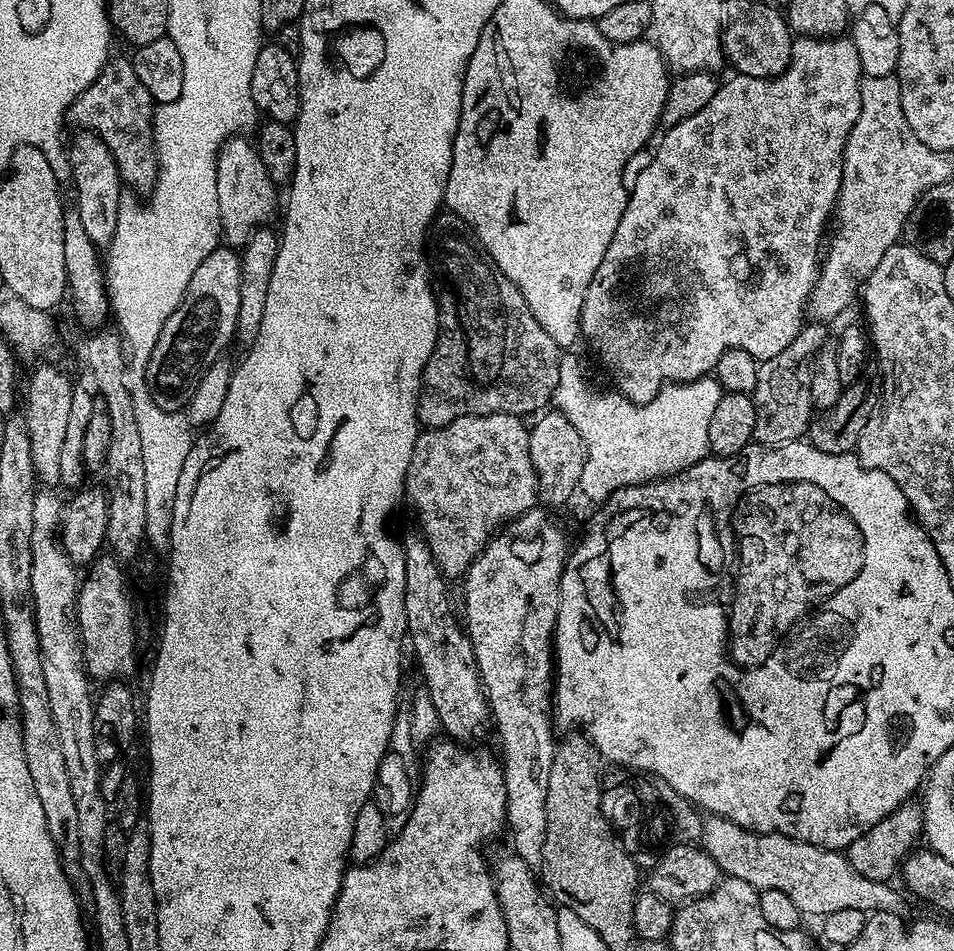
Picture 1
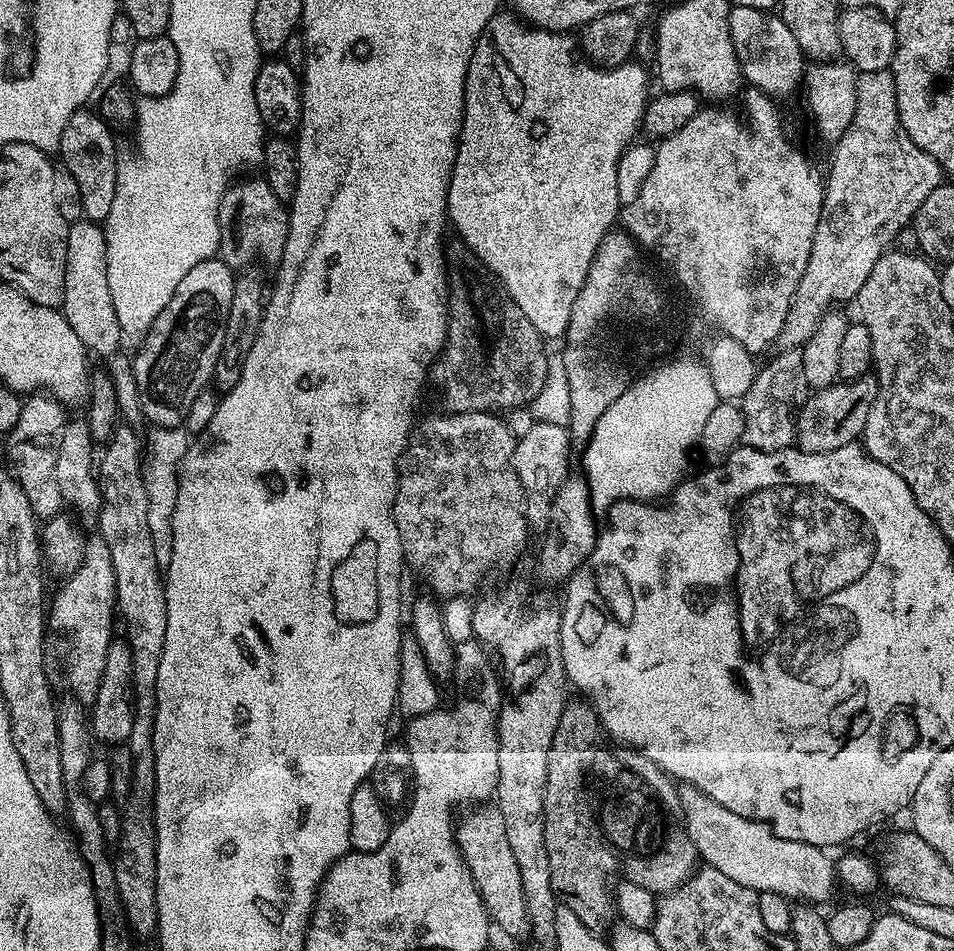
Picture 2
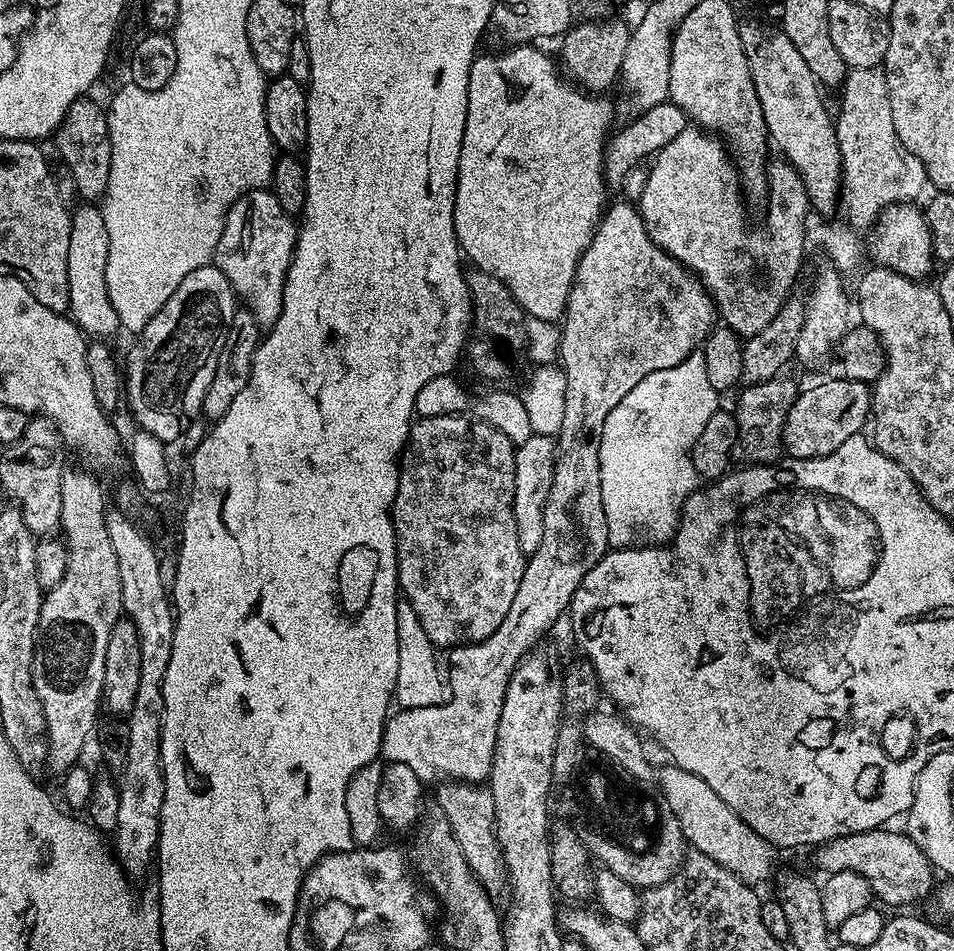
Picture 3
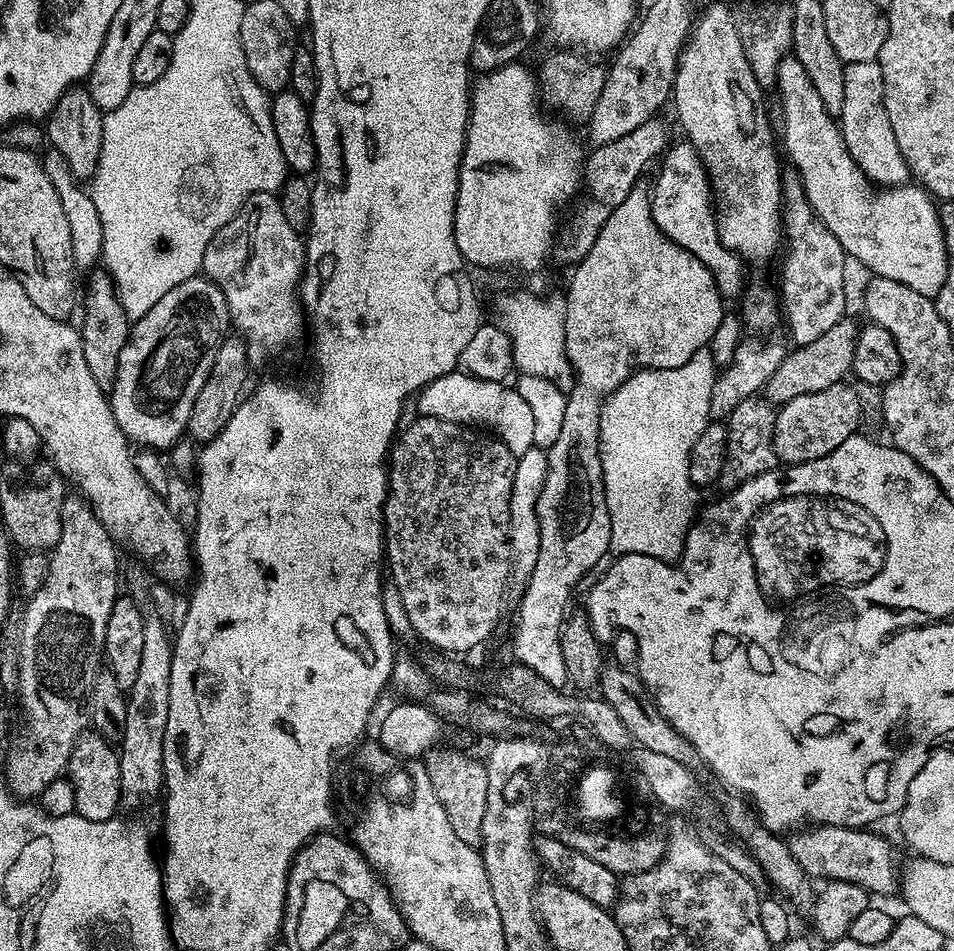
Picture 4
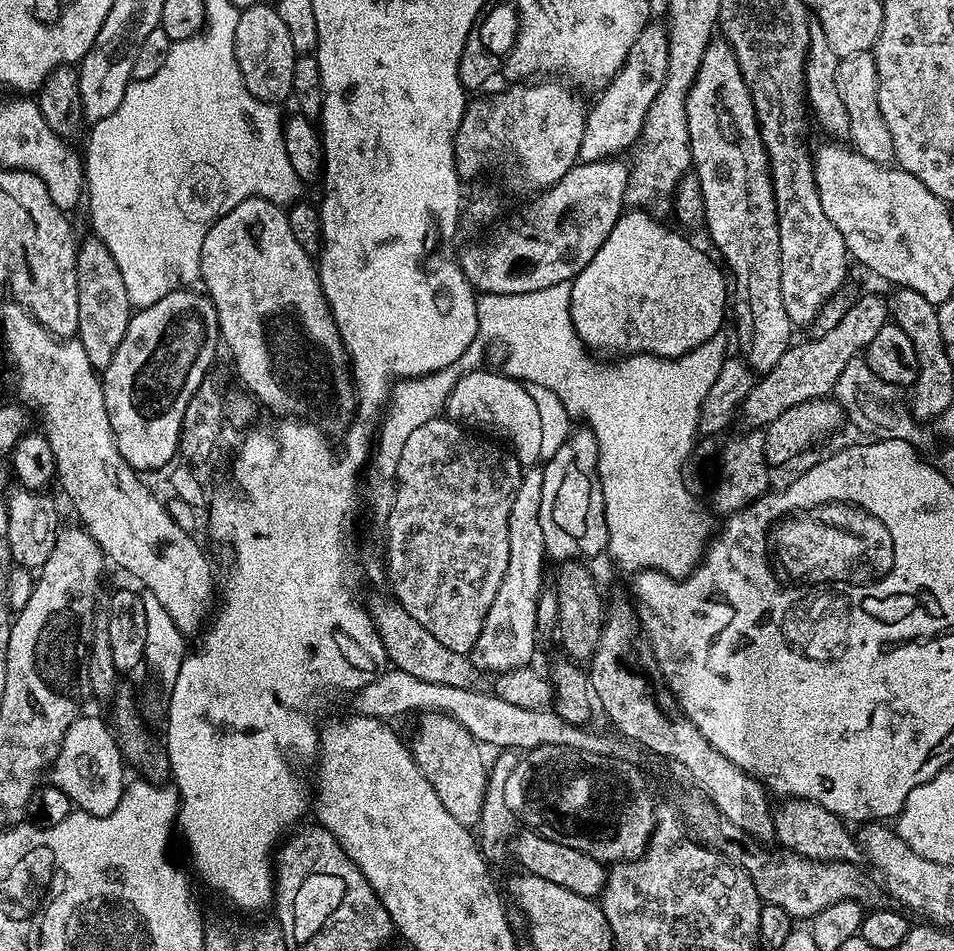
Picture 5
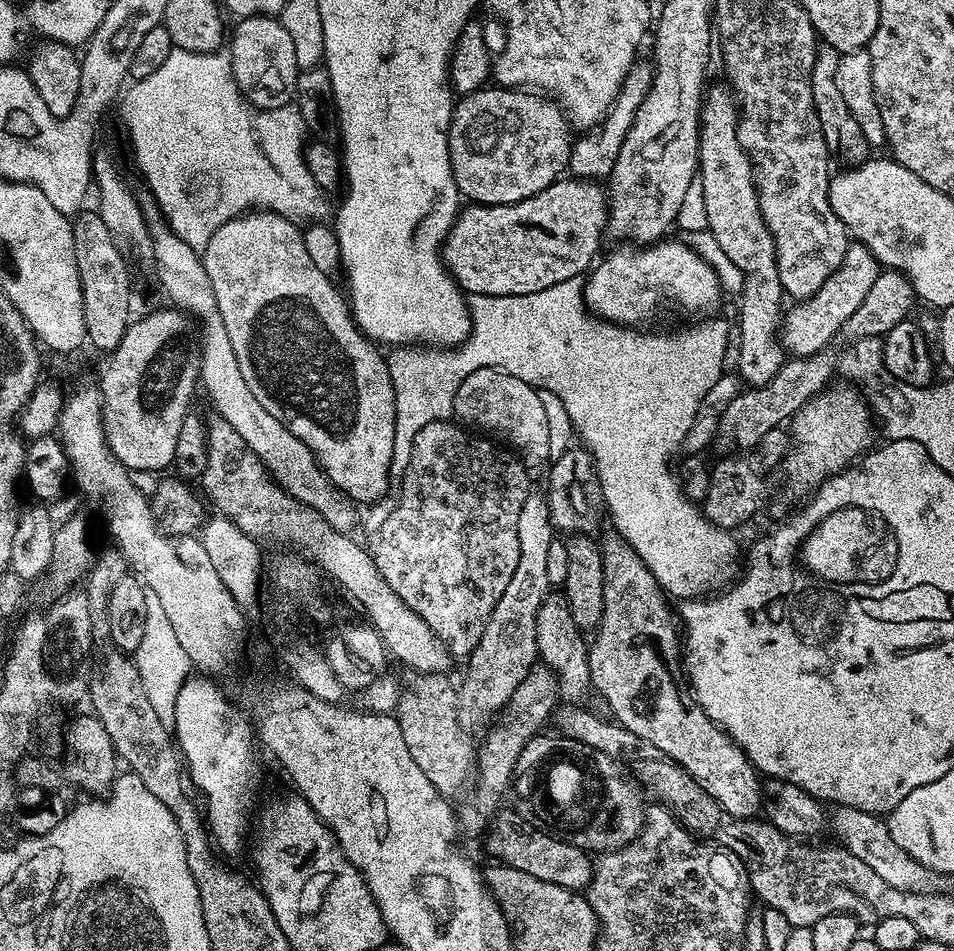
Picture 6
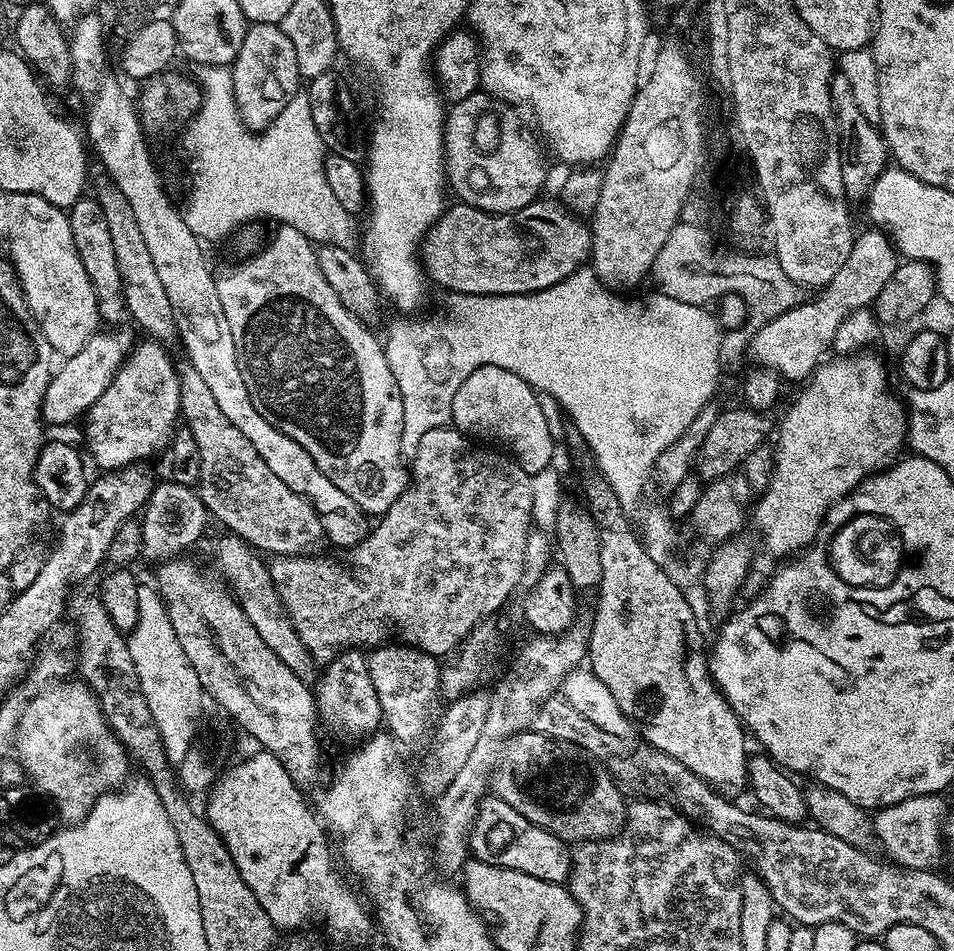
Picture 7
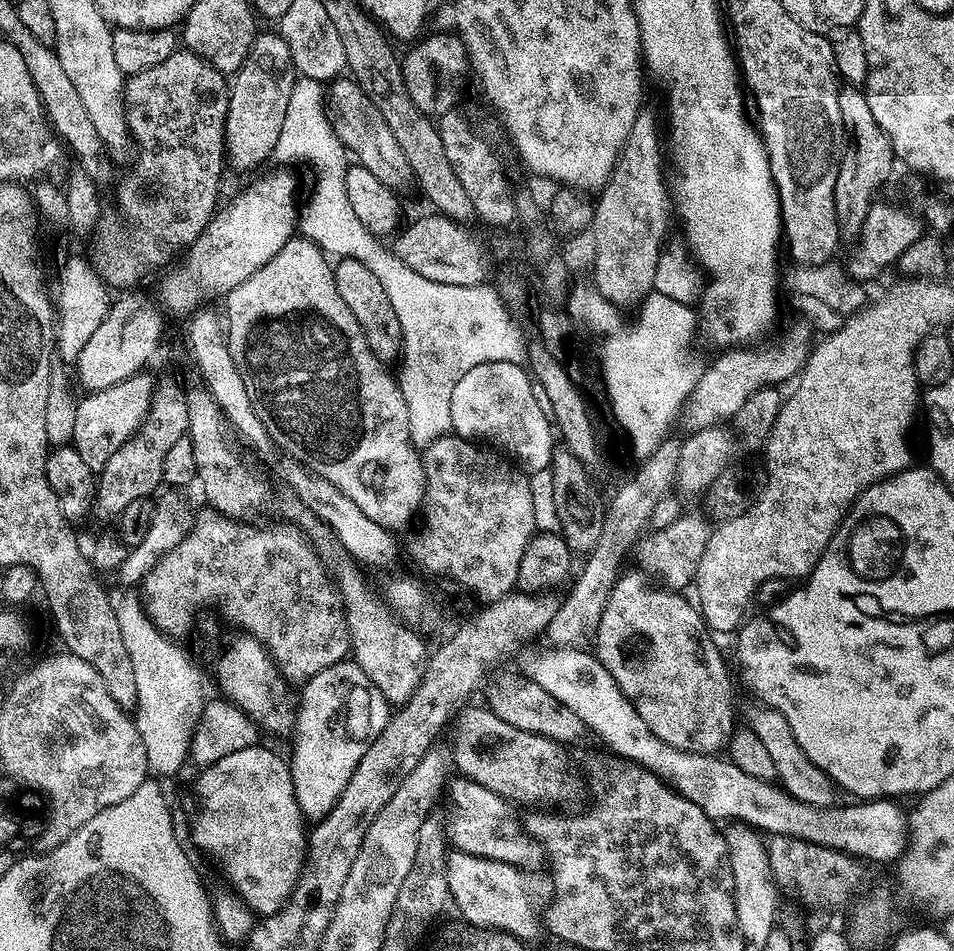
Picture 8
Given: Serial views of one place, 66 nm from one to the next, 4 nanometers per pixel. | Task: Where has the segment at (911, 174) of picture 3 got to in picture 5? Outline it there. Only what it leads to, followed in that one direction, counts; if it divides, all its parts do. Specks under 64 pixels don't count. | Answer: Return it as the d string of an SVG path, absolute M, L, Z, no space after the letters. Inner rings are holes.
M871 52L841 56L838 62L838 95L846 106L846 114L850 117L851 147L855 148L862 158L870 162L891 165L894 160L894 138L890 138L890 130L886 127L886 118L882 118L882 109L878 106L878 66Z

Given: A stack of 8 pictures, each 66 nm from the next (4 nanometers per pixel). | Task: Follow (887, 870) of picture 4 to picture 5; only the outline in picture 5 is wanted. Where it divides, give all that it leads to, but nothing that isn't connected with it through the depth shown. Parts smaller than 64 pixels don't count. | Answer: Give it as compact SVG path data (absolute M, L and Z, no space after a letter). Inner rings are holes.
M788 798L781 808L775 809L772 821L776 831L775 843L781 849L797 852L811 860L844 860L855 864L861 859L862 849L857 837L848 833L849 825L834 815L826 806L813 800L797 800Z

